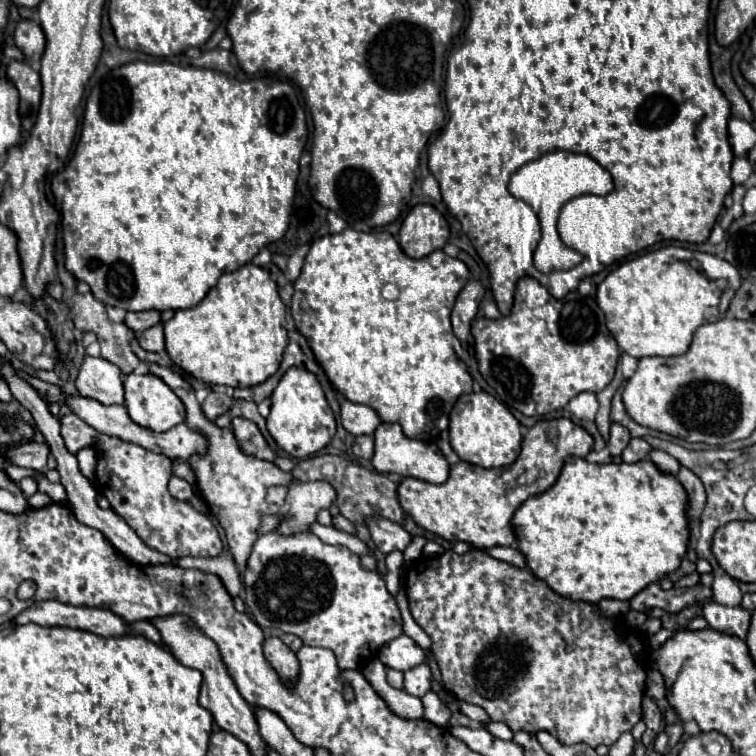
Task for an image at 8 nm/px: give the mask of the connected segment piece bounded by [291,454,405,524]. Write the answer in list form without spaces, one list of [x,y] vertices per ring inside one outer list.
[[[321,454],[321,456],[313,456],[309,460],[299,462],[291,474],[295,480],[301,480],[301,482],[327,480],[337,492],[339,512],[353,524],[365,524],[365,520],[371,516],[385,518],[385,520],[391,520],[397,524],[405,522],[405,512],[397,500],[397,484],[391,482],[385,474],[367,470],[359,464],[351,464],[349,460],[345,460],[341,456],[331,456],[331,454]]]

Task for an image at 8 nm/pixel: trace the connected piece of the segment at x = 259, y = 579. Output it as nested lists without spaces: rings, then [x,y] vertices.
[[[269,532],[259,536],[253,544],[253,552],[243,574],[243,584],[249,614],[261,628],[295,634],[307,646],[331,648],[341,668],[359,670],[377,656],[383,644],[403,634],[401,612],[395,598],[387,592],[385,580],[375,570],[363,570],[359,556],[349,548],[325,544],[313,532],[299,532],[293,536]]]

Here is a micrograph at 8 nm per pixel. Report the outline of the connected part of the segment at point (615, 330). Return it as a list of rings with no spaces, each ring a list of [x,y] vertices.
[[[665,246],[637,256],[633,260],[627,260],[617,270],[613,270],[597,288],[597,304],[605,312],[609,332],[613,334],[613,338],[625,354],[637,360],[645,356],[681,356],[687,352],[693,334],[699,326],[717,322],[725,316],[729,302],[739,286],[741,276],[737,268],[731,266],[727,260],[721,260],[705,252]]]

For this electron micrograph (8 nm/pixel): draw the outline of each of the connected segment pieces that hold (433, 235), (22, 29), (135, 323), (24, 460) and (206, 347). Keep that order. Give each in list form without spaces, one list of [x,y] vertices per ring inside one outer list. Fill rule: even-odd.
[[[417,204],[403,220],[399,246],[409,258],[425,258],[449,240],[449,224],[431,204]]]
[[[21,20],[15,28],[15,46],[25,54],[27,64],[37,64],[45,50],[45,34],[35,20]]]
[[[147,310],[147,312],[127,312],[125,324],[133,330],[133,332],[143,332],[149,330],[151,326],[161,324],[161,314],[157,310]]]
[[[27,442],[21,446],[9,446],[3,452],[3,456],[11,464],[31,468],[31,470],[45,470],[49,454],[51,454],[51,450],[45,442]]]
[[[245,264],[235,272],[223,274],[217,286],[207,292],[203,302],[193,308],[177,310],[171,320],[165,324],[165,348],[169,358],[187,374],[203,380],[211,386],[231,386],[231,388],[249,388],[265,382],[279,368],[283,358],[283,350],[287,346],[287,330],[285,330],[285,304],[277,294],[277,284],[271,280],[269,272],[255,266]]]

